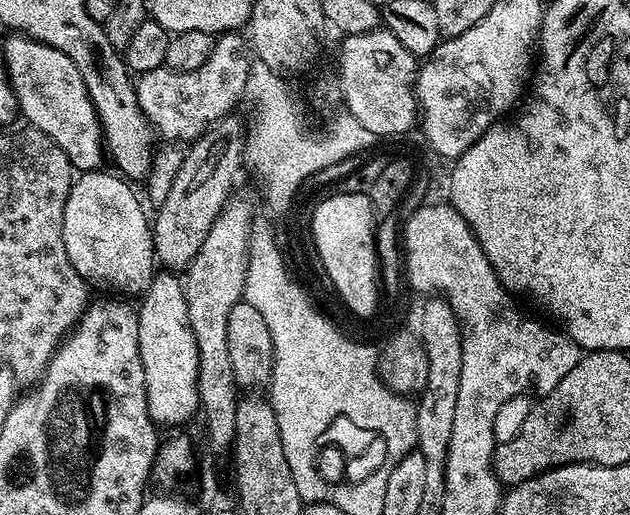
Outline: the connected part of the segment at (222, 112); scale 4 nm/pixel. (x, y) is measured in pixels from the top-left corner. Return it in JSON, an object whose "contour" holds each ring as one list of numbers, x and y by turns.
{"contour":[[225,32,216,39,214,52,202,68,194,72,174,72,159,66,135,79,136,104,141,106,153,131,172,144,191,144,201,138,215,122,229,117,244,98,250,58,244,55,246,38,240,32]]}

